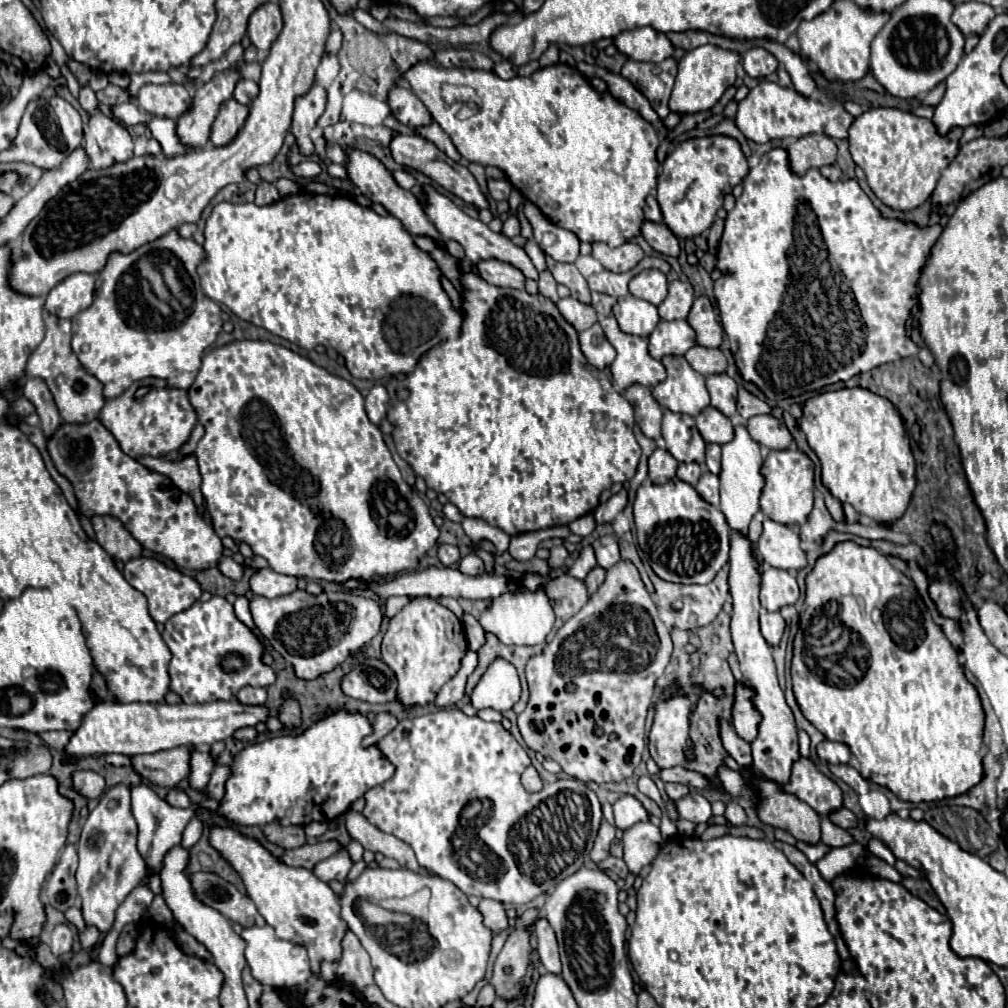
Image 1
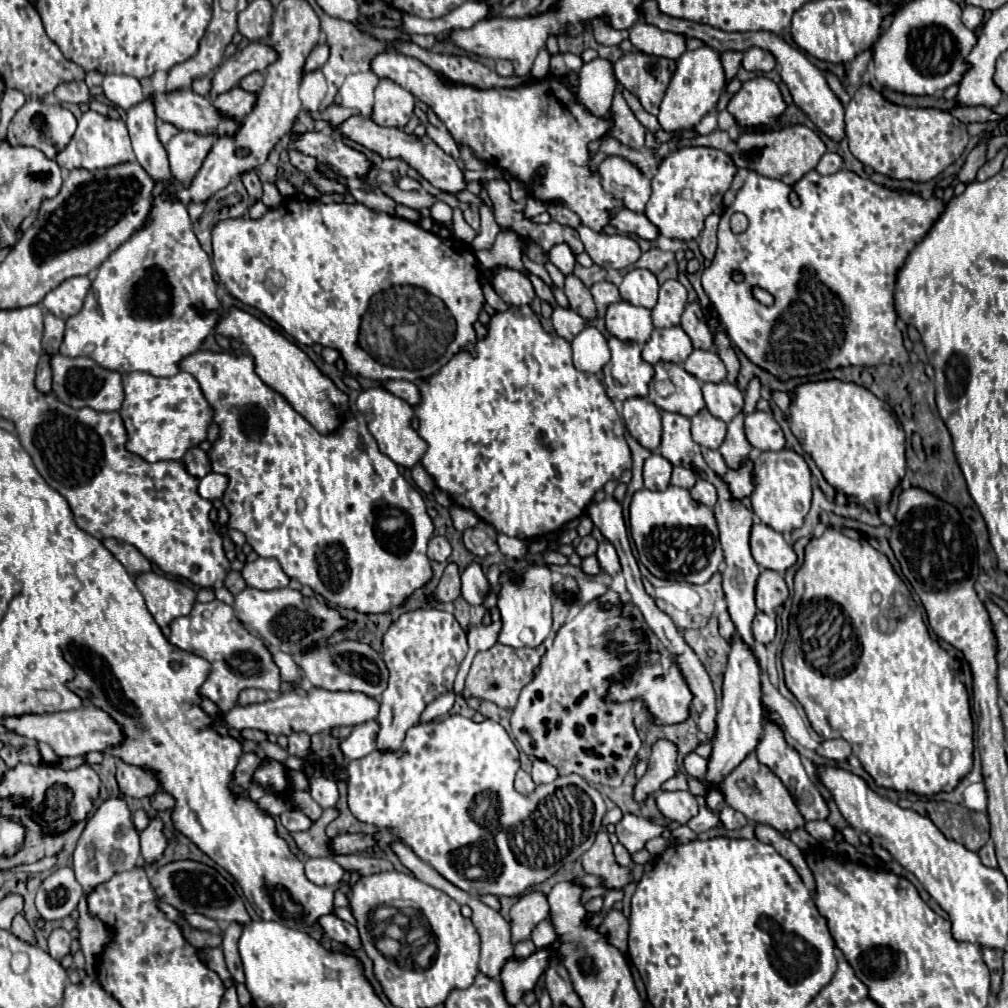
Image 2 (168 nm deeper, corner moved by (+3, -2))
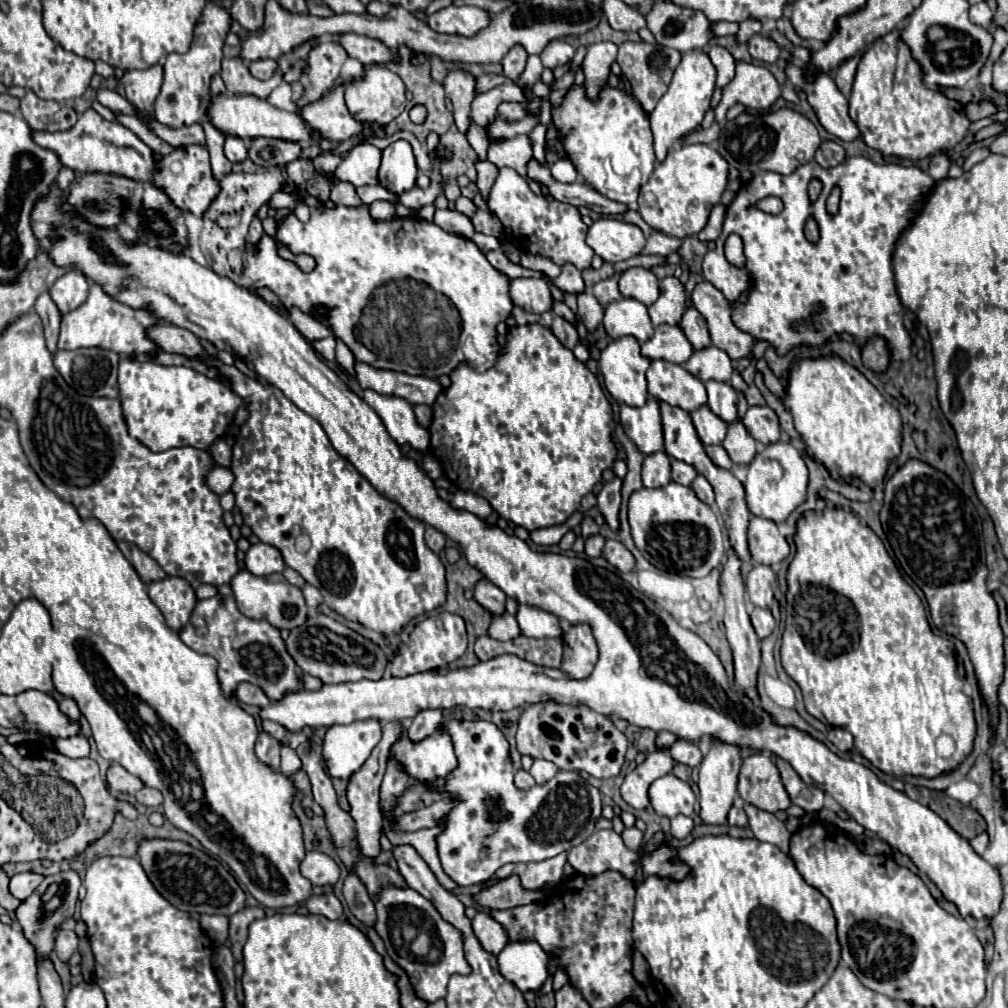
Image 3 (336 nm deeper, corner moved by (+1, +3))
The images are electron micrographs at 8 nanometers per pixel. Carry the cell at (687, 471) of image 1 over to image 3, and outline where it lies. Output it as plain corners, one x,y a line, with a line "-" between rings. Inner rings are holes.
672,459
672,481
680,483
680,485
690,485
696,477
696,469
684,461
678,461
678,459

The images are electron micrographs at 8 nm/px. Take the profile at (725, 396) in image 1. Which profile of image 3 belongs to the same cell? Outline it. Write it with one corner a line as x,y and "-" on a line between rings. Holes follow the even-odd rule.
706,381
706,391
708,391
708,407
714,415
718,415
722,421
732,423
736,419
736,403
738,403
738,393
730,383
720,383
720,381

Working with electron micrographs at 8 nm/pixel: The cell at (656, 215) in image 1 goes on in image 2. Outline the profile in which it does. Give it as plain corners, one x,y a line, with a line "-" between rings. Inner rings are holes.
606,158
598,166
602,186
606,192
612,192
620,198
628,210
644,212
644,206
650,198
650,180
634,164
624,158

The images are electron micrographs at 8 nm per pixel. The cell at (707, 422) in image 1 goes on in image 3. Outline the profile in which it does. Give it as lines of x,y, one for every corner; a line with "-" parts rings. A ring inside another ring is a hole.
706,405
692,411
690,417
692,417
692,423
704,445
720,445
724,441
728,425
718,415
714,415

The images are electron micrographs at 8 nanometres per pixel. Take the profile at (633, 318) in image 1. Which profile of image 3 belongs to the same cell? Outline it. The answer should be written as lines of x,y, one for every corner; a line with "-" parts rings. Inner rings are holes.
618,299
606,307
604,329
612,339
632,335
640,343
648,341
654,335
654,325
648,317
646,305
636,299

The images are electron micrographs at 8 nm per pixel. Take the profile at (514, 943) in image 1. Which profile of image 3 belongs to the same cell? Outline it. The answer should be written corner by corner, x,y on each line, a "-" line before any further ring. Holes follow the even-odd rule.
560,853
556,857
544,859
544,861
534,861
526,863
520,869
520,879
526,889
542,889
548,885
552,879
562,879
562,867
566,863
568,853

